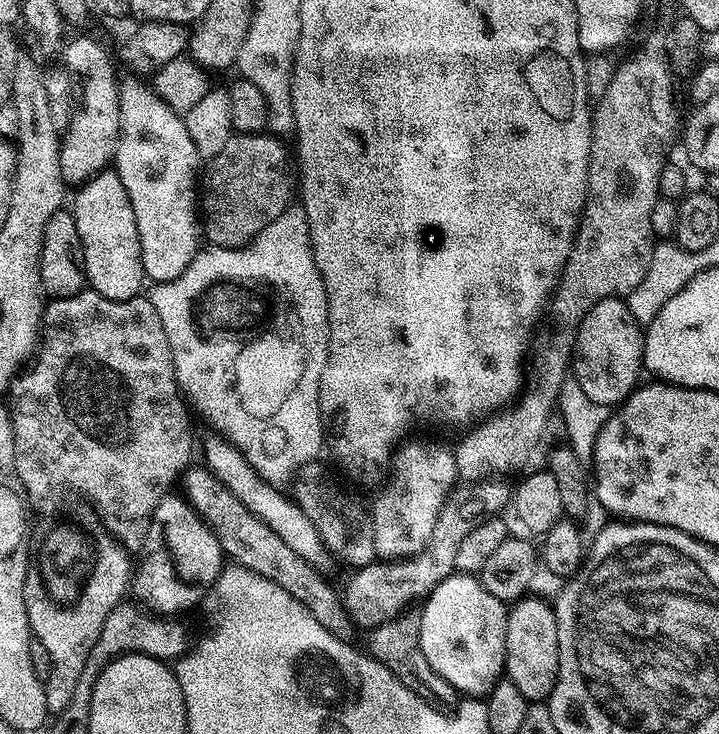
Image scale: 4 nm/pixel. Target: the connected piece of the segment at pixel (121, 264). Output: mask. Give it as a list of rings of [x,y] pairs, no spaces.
[[[105,170],[79,185],[77,192],[80,193],[70,204],[70,211],[78,226],[78,238],[82,238],[84,269],[91,291],[111,300],[128,300],[131,296],[141,295],[143,288],[140,287],[146,284],[142,246],[126,186],[122,186],[114,170]]]

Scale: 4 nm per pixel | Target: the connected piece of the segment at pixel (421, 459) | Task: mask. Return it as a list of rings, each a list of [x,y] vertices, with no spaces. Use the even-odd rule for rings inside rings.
[[[406,444],[395,453],[396,469],[392,472],[392,481],[377,494],[372,508],[370,504],[374,550],[377,557],[384,562],[406,560],[409,556],[417,556],[428,547],[430,538],[434,534],[434,526],[438,522],[438,514],[444,509],[445,503],[449,499],[448,491],[458,483],[456,457],[449,449],[447,452],[446,449],[435,448],[432,444]]]

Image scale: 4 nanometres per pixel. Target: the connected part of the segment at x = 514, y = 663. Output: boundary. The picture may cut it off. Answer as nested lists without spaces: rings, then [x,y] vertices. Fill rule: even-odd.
[[[521,598],[515,601],[506,622],[506,679],[514,682],[530,702],[544,702],[551,696],[558,670],[562,666],[558,650],[558,622],[553,605],[544,598]]]

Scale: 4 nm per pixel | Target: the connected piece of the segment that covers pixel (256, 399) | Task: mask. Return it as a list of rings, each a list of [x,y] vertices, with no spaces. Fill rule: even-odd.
[[[289,203],[282,215],[271,222],[242,248],[205,247],[197,251],[196,256],[182,270],[182,274],[173,280],[156,282],[151,285],[150,299],[154,310],[158,310],[158,318],[162,318],[162,326],[166,326],[166,338],[170,338],[172,361],[176,371],[176,383],[187,403],[193,409],[200,411],[200,416],[213,428],[213,433],[219,434],[227,443],[232,444],[248,457],[250,466],[256,473],[270,484],[284,486],[291,481],[300,469],[317,459],[316,456],[326,444],[326,429],[320,416],[320,379],[328,357],[328,291],[324,285],[322,274],[312,257],[310,242],[310,226],[306,218],[303,203]]]

